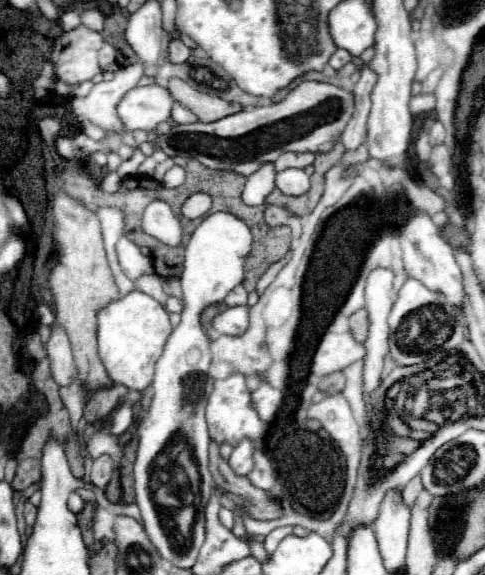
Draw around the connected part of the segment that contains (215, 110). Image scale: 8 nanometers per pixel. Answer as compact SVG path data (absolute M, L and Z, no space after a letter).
M173 78L169 82L169 92L173 94L173 98L177 102L181 102L193 114L197 114L197 118L201 122L215 122L215 120L221 120L223 116L231 116L231 114L243 110L243 106L227 102L227 100L223 100L219 96L203 94L203 92L191 88L187 82L183 82L179 78Z

